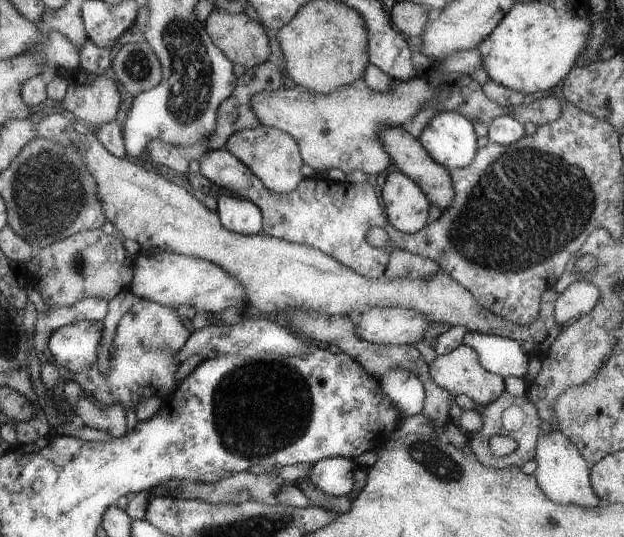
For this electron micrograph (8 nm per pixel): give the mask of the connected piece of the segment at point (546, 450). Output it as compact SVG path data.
M554 428L553 431L539 437L535 459L537 468L534 474L548 498L559 503L575 503L584 508L599 506L599 497L596 491L593 491L594 487L591 487L588 461L578 446L561 430Z

